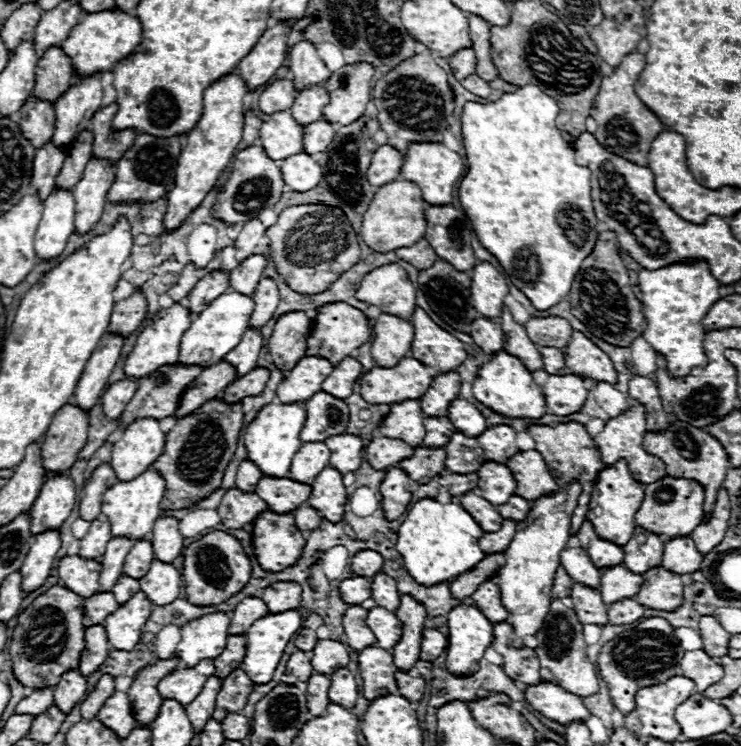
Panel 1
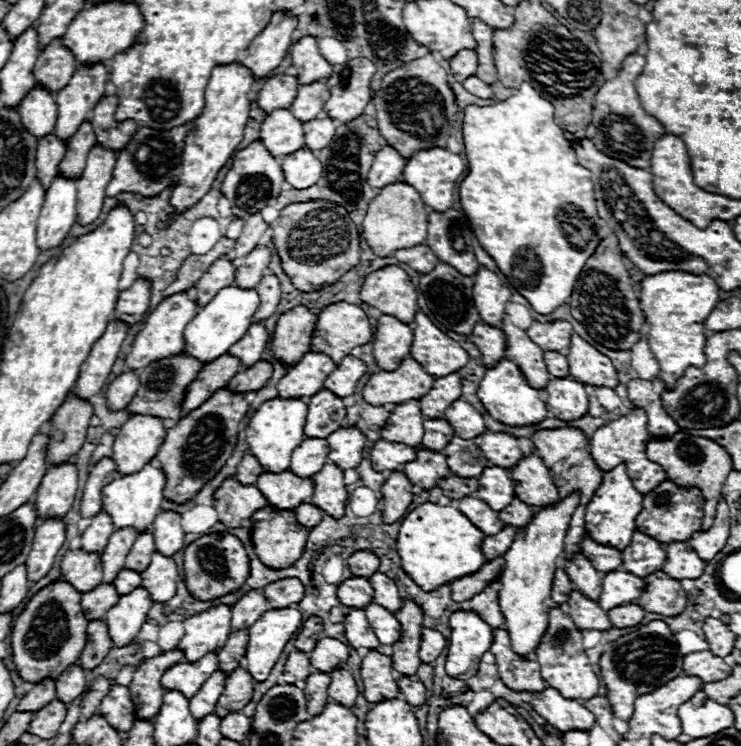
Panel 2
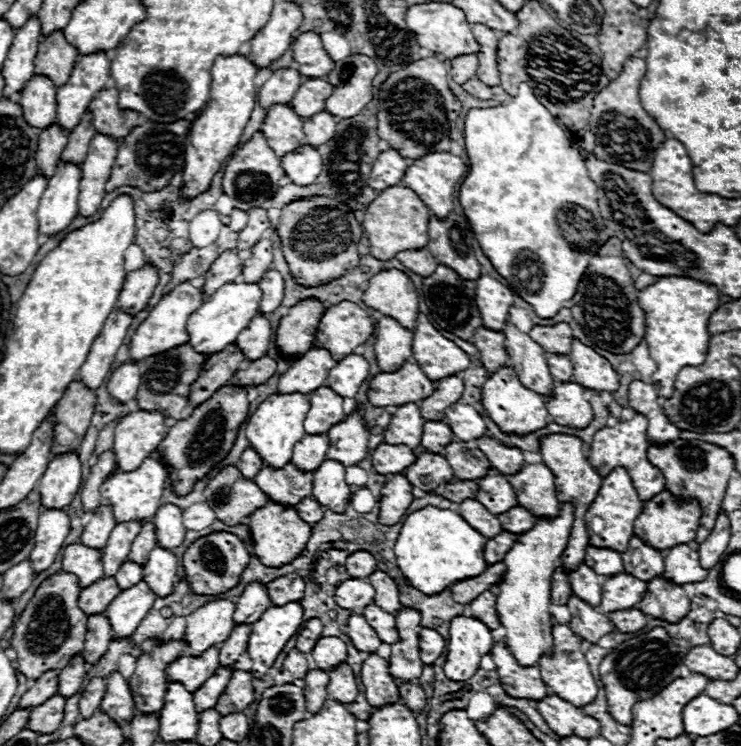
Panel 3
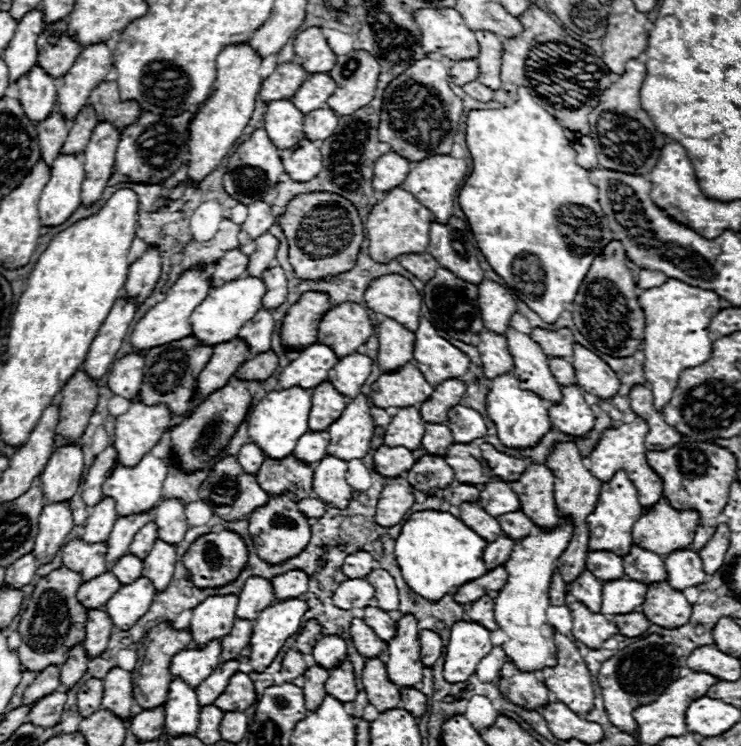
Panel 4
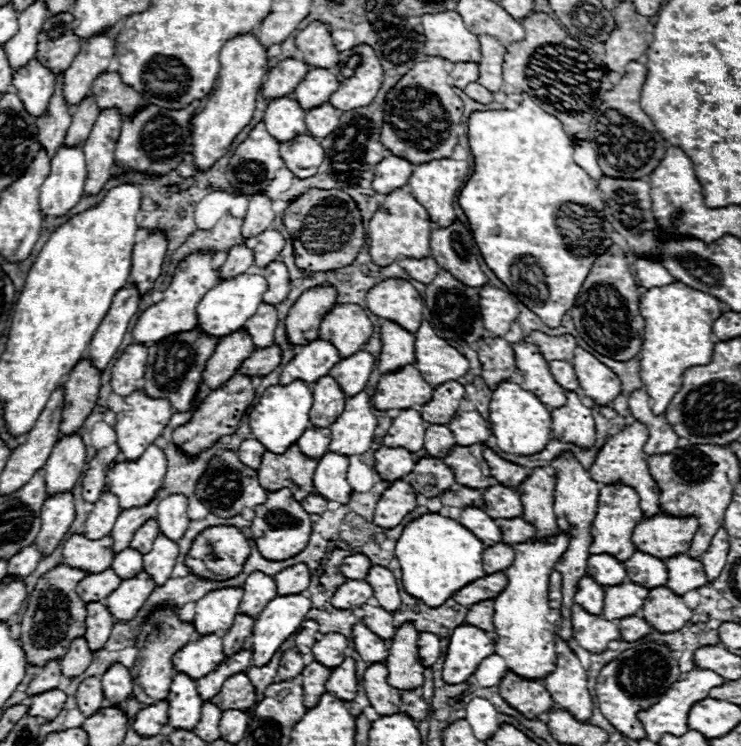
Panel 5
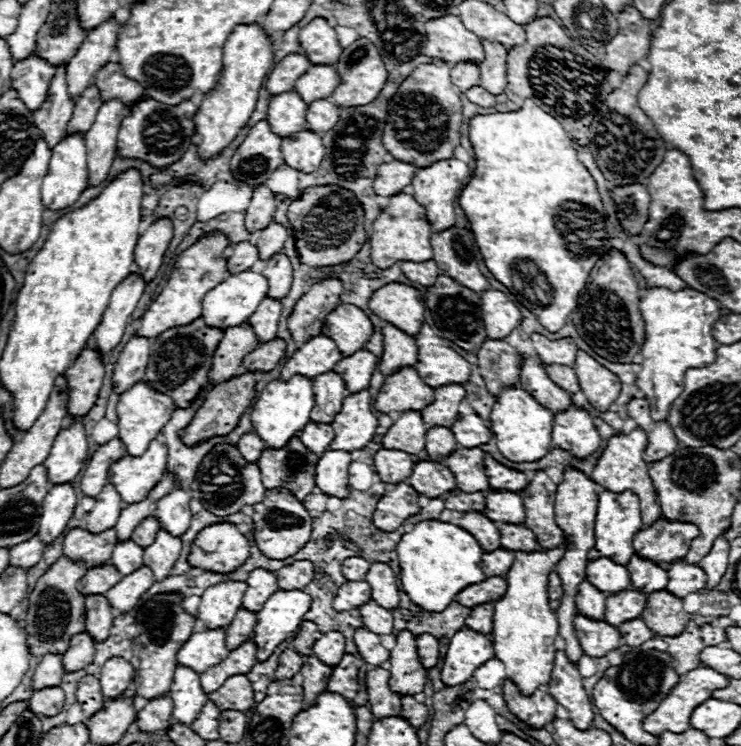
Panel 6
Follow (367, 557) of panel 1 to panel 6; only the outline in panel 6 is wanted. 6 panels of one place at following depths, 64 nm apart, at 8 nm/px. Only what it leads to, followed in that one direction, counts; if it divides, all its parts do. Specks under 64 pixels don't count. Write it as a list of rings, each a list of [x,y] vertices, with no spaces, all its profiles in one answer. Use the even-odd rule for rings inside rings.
[[[352,556],[342,562],[342,574],[346,580],[362,580],[366,576],[368,568],[370,568],[370,562],[360,556]]]

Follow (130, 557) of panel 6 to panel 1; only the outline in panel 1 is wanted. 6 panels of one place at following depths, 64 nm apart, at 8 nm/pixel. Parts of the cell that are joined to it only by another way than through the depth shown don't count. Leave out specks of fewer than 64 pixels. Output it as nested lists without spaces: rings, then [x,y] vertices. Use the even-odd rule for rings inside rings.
[[[120,576],[118,582],[114,584],[114,598],[118,600],[118,604],[126,604],[126,600],[130,600],[130,596],[134,596],[134,592],[138,592],[138,580],[128,578],[128,576]]]

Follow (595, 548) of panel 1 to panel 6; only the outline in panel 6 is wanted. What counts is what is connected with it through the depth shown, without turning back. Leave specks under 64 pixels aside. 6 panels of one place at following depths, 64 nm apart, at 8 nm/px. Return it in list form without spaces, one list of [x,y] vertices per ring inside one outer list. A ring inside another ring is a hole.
[[[598,558],[590,560],[586,566],[586,578],[604,594],[620,592],[630,586],[630,574],[626,566],[614,564],[608,558]]]

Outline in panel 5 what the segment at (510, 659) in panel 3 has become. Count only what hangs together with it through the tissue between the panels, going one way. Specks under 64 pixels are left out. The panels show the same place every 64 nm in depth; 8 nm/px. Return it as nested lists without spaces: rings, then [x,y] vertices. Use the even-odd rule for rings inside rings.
[[[508,670],[502,676],[498,688],[500,696],[518,712],[522,712],[526,718],[540,716],[542,712],[548,712],[554,706],[552,696],[540,682],[518,678],[514,672]]]

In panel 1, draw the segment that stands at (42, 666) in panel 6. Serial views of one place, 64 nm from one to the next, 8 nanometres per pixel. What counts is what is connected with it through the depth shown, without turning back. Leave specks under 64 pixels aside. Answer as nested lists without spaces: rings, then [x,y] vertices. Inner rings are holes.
[[[38,688],[38,690],[34,690],[28,698],[24,698],[16,706],[16,714],[32,714],[32,716],[38,716],[46,708],[50,708],[52,704],[54,704],[52,688]]]

